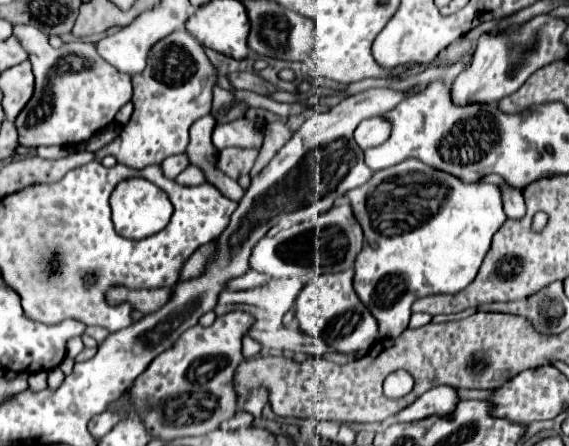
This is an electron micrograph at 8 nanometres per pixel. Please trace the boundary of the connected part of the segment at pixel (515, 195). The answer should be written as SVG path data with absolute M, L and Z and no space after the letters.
M499 185L499 191L503 193L503 207L507 217L523 217L525 215L525 203L523 203L523 195L519 189L511 187L511 185Z

